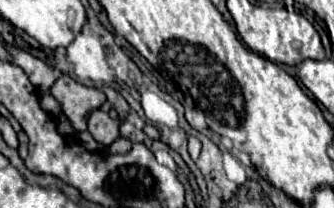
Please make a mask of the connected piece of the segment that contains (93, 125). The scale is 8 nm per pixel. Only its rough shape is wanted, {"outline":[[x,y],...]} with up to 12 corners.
{"outline":[[96,109],[88,117],[88,131],[102,145],[118,137],[118,121]]}

